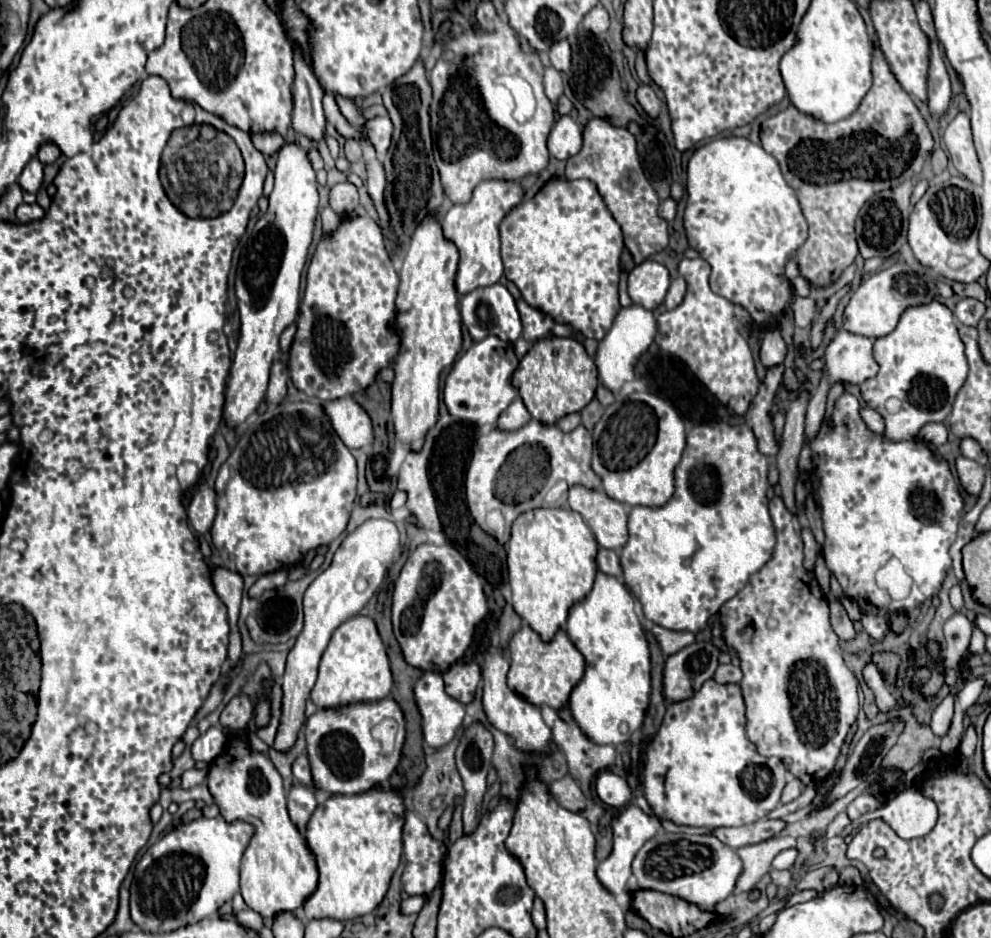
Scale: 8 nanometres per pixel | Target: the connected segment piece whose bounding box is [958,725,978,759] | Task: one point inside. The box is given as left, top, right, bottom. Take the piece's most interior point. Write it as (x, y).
(969, 742)

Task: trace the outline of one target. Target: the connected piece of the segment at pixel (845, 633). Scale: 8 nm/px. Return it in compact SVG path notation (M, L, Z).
M830 601L830 621L832 621L832 627L834 627L836 635L838 635L842 641L852 641L852 639L856 637L854 625L852 625L852 621L848 619L846 609L842 607L840 601Z

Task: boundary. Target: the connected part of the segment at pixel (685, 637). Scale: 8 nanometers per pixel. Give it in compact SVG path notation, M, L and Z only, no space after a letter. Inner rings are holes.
M654 625L652 633L664 655L672 655L694 641L694 633L690 633L690 631L670 631L660 625Z

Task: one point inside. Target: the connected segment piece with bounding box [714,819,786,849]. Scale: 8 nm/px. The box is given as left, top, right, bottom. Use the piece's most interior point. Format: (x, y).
(765, 828)

